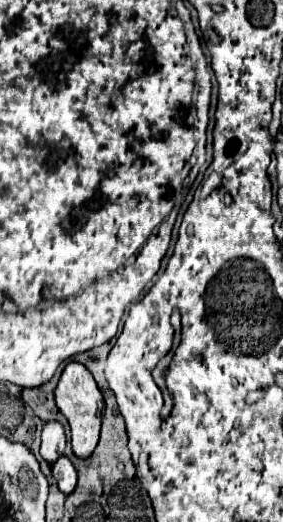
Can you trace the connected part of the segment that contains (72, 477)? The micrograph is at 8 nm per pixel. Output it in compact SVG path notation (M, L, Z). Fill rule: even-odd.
M65 455L53 465L53 477L55 477L61 493L65 493L65 495L73 493L73 489L77 485L77 473L75 473L71 461Z

